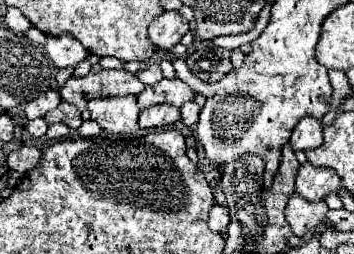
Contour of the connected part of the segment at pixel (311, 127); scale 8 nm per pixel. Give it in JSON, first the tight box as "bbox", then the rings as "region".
{"bbox":[289,118,323,152],"region":[[[303,118],[293,128],[289,144],[291,144],[291,148],[295,152],[297,150],[305,152],[305,150],[319,148],[323,144],[323,126],[321,126],[321,120],[317,120],[317,118]]]}

